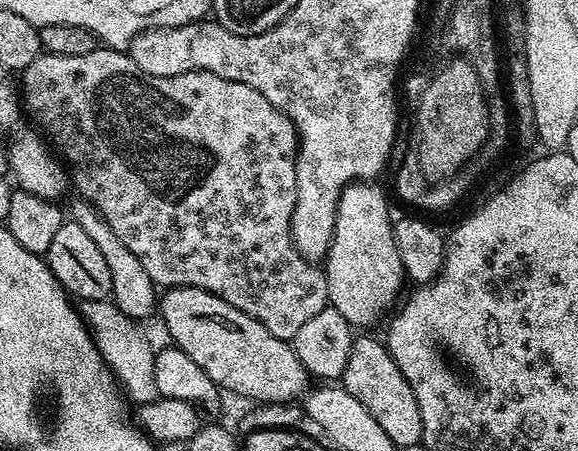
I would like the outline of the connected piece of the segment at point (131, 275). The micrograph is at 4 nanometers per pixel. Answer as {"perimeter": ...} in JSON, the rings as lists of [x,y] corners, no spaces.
{"perimeter":[[[80,198],[74,199],[74,201],[69,212],[67,208],[68,219],[72,223],[83,226],[84,232],[94,240],[95,246],[99,246],[99,251],[103,254],[103,258],[111,270],[112,302],[134,322],[142,322],[141,320],[147,319],[152,312],[154,315],[159,308],[159,288],[153,283],[147,270],[143,270],[143,262],[139,262],[139,258],[135,258],[135,254],[131,254],[131,250],[127,250],[127,246],[123,246],[123,242],[119,242],[118,236],[111,231],[111,226],[107,226],[107,222],[99,214],[99,210],[95,210],[95,206],[91,206],[86,200]]]}

